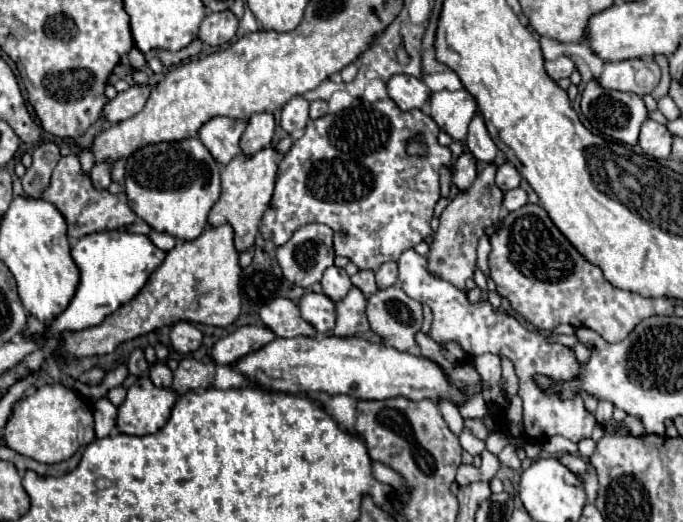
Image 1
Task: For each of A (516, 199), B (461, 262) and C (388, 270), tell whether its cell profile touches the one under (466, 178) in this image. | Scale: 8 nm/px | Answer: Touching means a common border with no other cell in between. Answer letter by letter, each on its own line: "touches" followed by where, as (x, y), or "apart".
A: apart
B: touches (471, 184)
C: apart

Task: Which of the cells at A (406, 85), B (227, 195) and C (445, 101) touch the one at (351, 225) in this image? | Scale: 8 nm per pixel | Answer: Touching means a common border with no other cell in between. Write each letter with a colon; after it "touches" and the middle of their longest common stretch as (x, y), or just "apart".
A: touches (402, 109)
B: touches (271, 195)
C: touches (434, 121)

